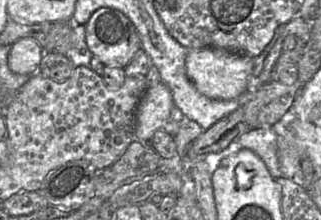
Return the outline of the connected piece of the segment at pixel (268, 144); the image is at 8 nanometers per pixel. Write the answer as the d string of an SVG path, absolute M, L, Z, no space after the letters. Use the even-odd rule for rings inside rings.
M272 127L252 129L237 139L240 148L257 154L267 167L272 178L284 177L280 170L279 137Z

